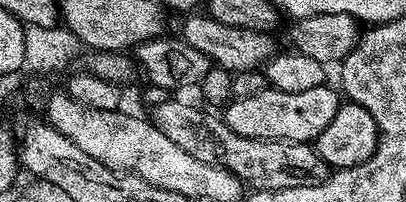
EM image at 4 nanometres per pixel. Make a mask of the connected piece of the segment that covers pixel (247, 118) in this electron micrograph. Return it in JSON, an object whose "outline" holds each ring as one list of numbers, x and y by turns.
{"outline":[[325,84,318,88,309,88,307,92,282,92,265,88,257,94,248,94,245,98,233,97,223,107,222,117,229,128,239,136,276,139,282,142,315,143,316,137,334,120,342,101,339,89,331,90]]}

